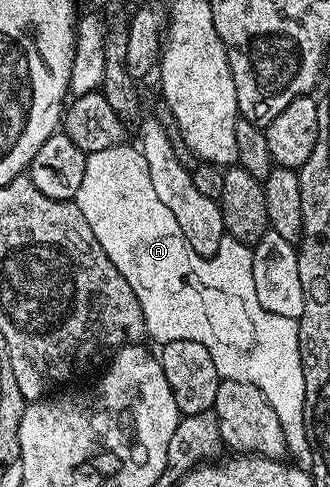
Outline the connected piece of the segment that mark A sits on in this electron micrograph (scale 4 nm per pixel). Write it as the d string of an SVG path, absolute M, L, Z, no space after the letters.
M107 150L88 151L83 184L79 184L75 201L111 262L119 268L127 284L131 284L141 305L146 335L150 339L153 337L157 344L195 340L211 352L211 360L215 360L215 368L222 379L255 384L255 388L267 396L283 428L288 457L302 468L312 467L313 449L305 427L305 385L299 356L298 319L275 316L275 312L263 308L255 294L253 252L246 243L226 236L215 253L208 256L197 254L187 236L183 236L183 228L179 228L179 220L175 220L171 208L167 208L167 204L159 200L155 188L151 188L149 171L144 168L109 170L109 157L111 154Z

